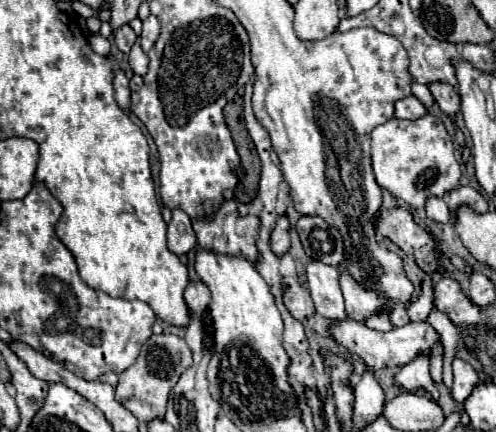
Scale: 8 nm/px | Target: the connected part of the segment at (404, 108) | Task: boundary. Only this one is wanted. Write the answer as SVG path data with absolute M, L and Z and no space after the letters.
M409 95L405 99L399 99L395 103L395 117L399 117L399 119L419 119L425 113L427 113L425 105L413 95Z

